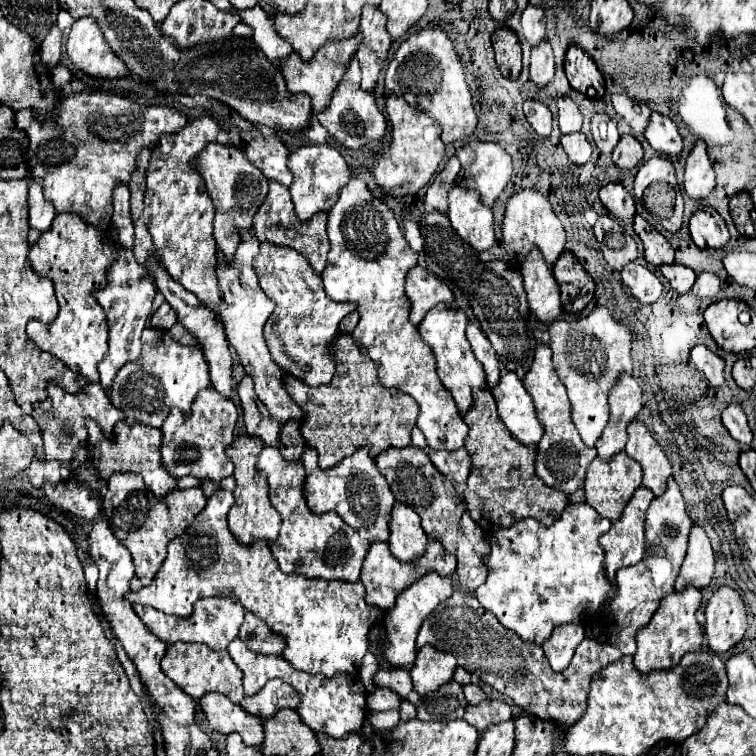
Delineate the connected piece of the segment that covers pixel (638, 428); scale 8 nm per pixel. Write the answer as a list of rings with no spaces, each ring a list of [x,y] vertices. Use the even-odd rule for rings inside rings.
[[[632,422],[628,426],[628,444],[626,454],[636,460],[644,470],[644,488],[650,488],[654,496],[664,494],[666,480],[672,474],[670,462],[660,448],[660,444],[654,440],[654,436],[648,432],[648,428],[642,422]]]

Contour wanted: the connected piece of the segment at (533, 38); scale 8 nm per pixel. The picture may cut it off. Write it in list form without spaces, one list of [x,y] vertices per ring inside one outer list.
[[[528,6],[522,12],[522,32],[524,38],[532,44],[538,46],[546,38],[546,26],[544,26],[544,12],[540,6]]]

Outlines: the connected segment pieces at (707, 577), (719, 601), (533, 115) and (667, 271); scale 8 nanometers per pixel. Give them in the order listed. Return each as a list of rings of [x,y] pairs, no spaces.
[[[692,526],[688,554],[680,566],[680,574],[676,578],[676,590],[684,590],[684,586],[692,584],[696,588],[708,588],[714,574],[714,552],[706,532],[700,526]]]
[[[728,586],[718,588],[706,606],[706,638],[712,652],[734,648],[746,632],[746,608],[740,594]]]
[[[526,100],[524,102],[524,114],[526,114],[528,122],[532,124],[532,128],[536,130],[536,134],[550,136],[552,114],[550,114],[550,110],[548,110],[546,104],[536,102],[536,100]]]
[[[664,264],[664,266],[660,266],[660,272],[678,294],[686,294],[696,280],[694,270],[686,268],[682,264]]]

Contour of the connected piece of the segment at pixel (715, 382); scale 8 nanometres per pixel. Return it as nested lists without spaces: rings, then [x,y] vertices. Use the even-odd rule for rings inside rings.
[[[704,344],[696,346],[690,354],[696,368],[704,372],[704,376],[712,386],[724,386],[724,360],[718,354],[708,350]]]

